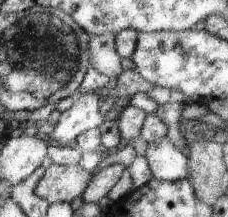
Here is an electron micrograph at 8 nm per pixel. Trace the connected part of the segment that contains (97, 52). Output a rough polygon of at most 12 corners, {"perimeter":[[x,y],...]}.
{"perimeter":[[115,35],[91,36],[90,66],[108,78],[124,71]]}

